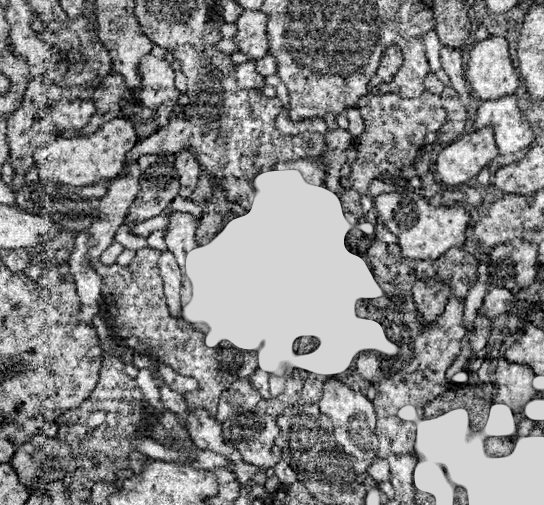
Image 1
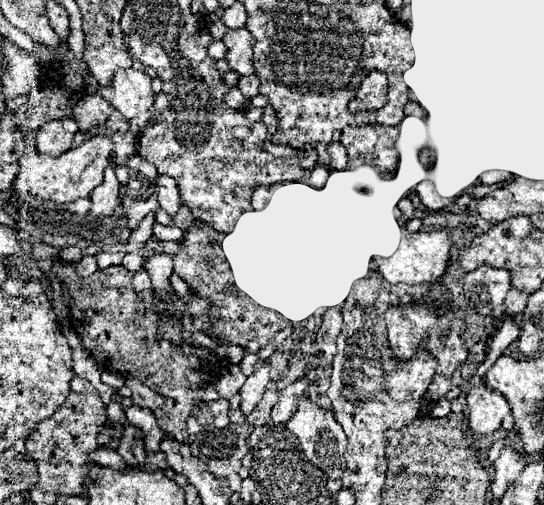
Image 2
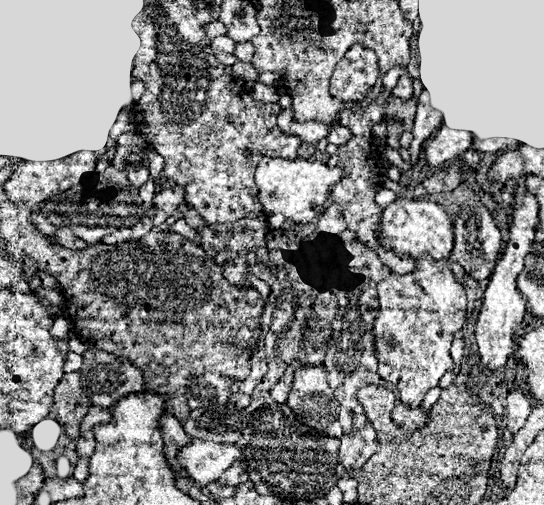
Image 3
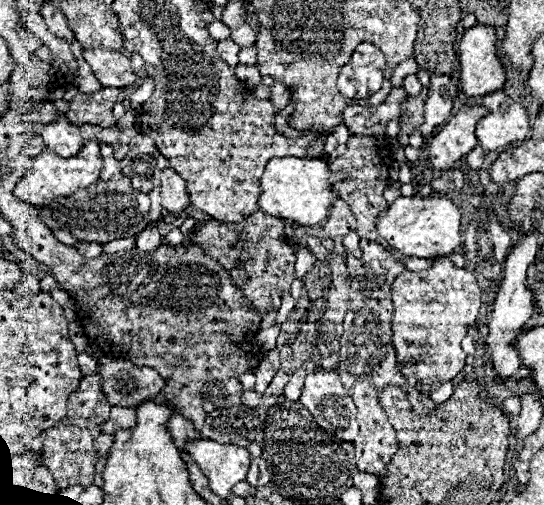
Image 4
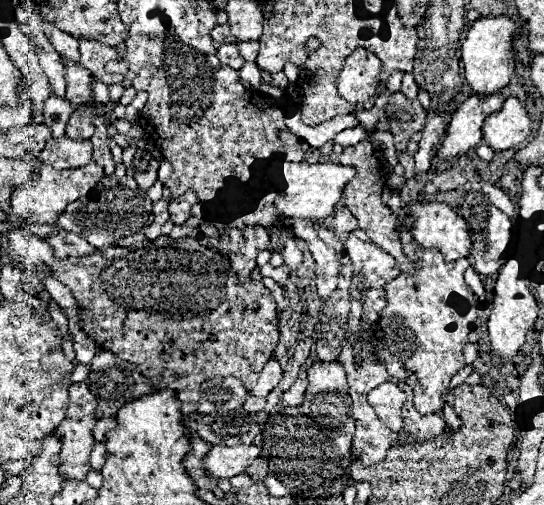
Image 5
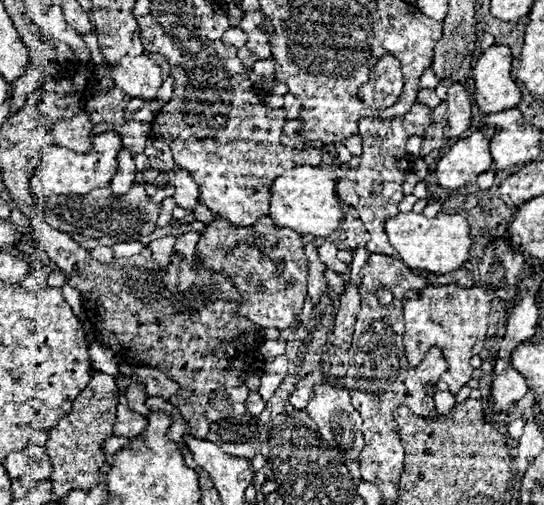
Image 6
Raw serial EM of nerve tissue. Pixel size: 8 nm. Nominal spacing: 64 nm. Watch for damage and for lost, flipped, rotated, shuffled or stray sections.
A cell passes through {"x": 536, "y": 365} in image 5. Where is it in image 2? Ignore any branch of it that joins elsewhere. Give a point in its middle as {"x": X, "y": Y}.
{"x": 509, "y": 466}

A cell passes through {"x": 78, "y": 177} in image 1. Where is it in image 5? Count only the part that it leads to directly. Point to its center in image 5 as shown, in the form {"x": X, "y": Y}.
{"x": 41, "y": 202}

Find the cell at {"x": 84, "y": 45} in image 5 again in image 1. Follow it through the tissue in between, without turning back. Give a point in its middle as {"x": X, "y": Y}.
{"x": 156, "y": 76}

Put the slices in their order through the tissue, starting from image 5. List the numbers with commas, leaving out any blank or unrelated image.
5, 3, 4, 6, 2, 1

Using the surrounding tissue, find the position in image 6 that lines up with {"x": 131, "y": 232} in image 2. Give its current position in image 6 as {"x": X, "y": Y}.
{"x": 147, "y": 221}

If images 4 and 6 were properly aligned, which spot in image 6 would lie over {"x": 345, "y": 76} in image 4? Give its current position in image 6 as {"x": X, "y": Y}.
{"x": 363, "y": 89}

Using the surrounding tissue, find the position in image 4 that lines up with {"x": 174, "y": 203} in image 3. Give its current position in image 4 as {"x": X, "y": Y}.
{"x": 183, "y": 207}

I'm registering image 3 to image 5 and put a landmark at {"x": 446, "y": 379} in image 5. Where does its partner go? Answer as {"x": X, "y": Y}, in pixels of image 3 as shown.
{"x": 433, "y": 381}

